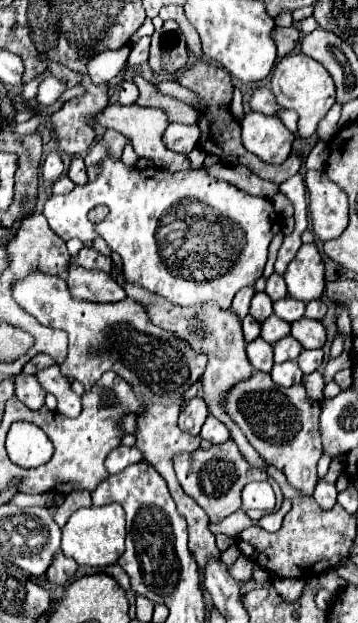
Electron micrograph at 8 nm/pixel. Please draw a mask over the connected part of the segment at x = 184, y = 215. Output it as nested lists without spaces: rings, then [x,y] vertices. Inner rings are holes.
[[[105,158],[103,172],[95,182],[77,184],[65,196],[51,196],[43,210],[51,230],[63,240],[79,238],[89,242],[101,236],[113,252],[121,256],[123,276],[133,284],[147,288],[149,292],[171,300],[181,306],[195,306],[203,302],[213,302],[219,308],[229,308],[233,296],[245,288],[253,286],[265,268],[267,248],[275,234],[281,232],[281,216],[275,212],[267,198],[251,196],[229,182],[207,176],[201,170],[189,172],[167,172],[163,168],[145,168],[141,172],[125,166],[121,160]],[[97,204],[107,204],[111,208],[105,222],[93,224],[87,220],[87,212]]]

